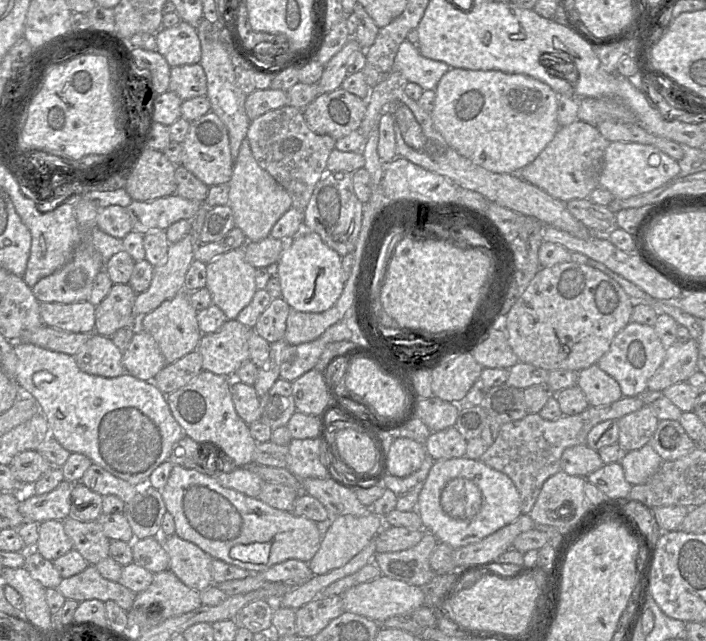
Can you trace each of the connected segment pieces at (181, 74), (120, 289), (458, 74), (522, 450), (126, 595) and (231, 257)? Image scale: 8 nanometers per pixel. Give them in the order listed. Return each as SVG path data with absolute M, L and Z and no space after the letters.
M199 63L172 67L168 91L175 93L182 101L194 97L206 96L207 78L203 67Z
M113 284L107 297L96 306L95 332L112 337L124 327L137 327L139 318L134 314L137 293L127 284Z
M450 68L439 81L435 91L436 99L431 117L436 130L444 137L449 146L459 154L494 173L513 173L532 163L560 129L557 116L559 95L548 84L525 74L510 74L497 70Z
M622 397L605 406L589 406L575 415L562 415L555 420L543 419L539 413L527 414L524 418L503 424L496 440L480 456L486 465L505 473L517 487L521 498L521 513L528 514L542 488L543 483L561 470L563 451L571 446L584 444L590 430L606 420L618 420L644 406L639 397Z
M89 565L85 570L65 578L56 588L67 600L84 602L87 600L112 600L123 610L129 611L136 594L119 582L105 579L95 565Z
M244 247L228 251L207 263L206 288L210 291L213 304L218 306L228 320L236 319L239 313L252 301L257 291L255 271L245 257Z

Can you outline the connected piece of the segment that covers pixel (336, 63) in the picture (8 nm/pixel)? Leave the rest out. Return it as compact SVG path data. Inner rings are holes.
M349 39L342 49L324 65L323 74L317 83L319 94L332 92L341 87L348 75L348 59L356 51L362 51L362 48L355 39Z

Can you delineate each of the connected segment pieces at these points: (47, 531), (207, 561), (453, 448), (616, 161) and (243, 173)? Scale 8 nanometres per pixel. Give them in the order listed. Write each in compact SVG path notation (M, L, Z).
M48 520L39 524L39 538L33 550L49 561L63 556L73 549L64 530L63 521Z
M176 534L161 538L169 556L169 570L186 586L201 592L214 584L211 575L213 558L209 554Z
M455 426L431 432L424 446L434 460L464 457L468 440Z
M610 142L603 157L599 185L609 190L614 198L627 199L654 190L680 171L678 161L650 144L637 142Z
M247 138L240 145L228 184L228 206L232 209L235 227L242 230L248 242L258 242L270 236L275 223L292 207L288 192L255 160Z

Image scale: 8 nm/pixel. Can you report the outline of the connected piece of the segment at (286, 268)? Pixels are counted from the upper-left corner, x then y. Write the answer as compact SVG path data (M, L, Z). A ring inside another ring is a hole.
M302 231L287 241L278 263L282 298L297 311L320 313L330 309L340 298L345 287L342 256L329 247L312 231Z

